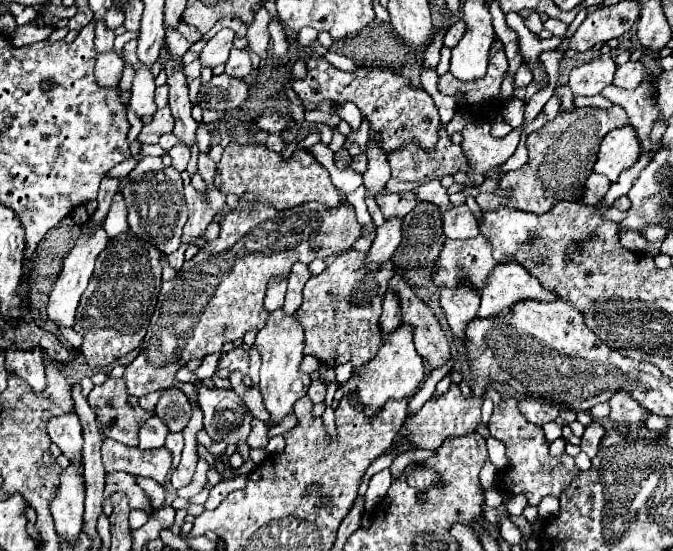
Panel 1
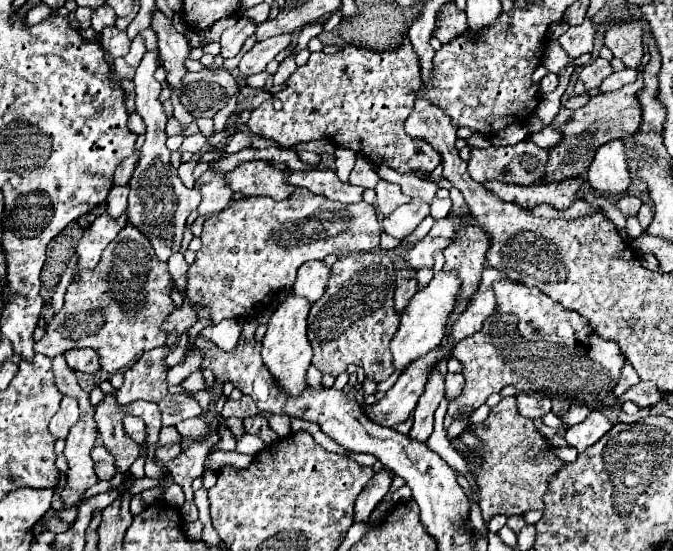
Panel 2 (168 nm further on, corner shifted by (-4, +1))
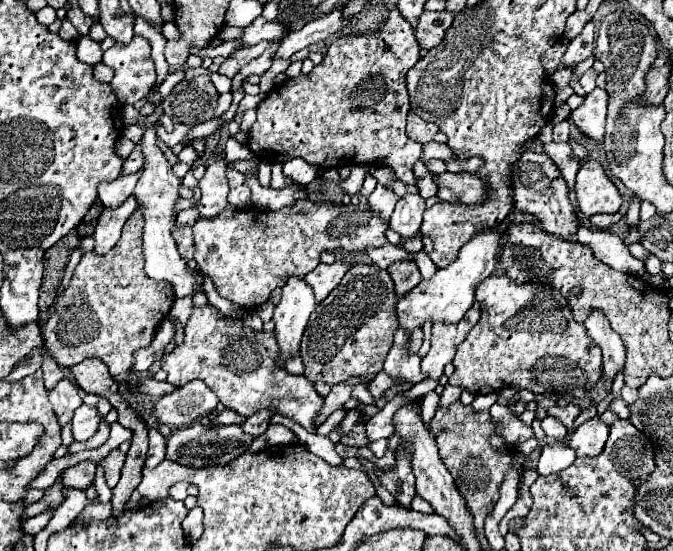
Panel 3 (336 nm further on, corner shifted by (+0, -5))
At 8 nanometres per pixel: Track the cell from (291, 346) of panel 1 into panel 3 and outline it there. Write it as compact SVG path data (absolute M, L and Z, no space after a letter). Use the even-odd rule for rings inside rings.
M290 276L282 286L282 300L274 310L276 338L280 346L280 362L296 356L300 350L300 338L308 324L310 314L316 310L316 300L312 288L304 278Z

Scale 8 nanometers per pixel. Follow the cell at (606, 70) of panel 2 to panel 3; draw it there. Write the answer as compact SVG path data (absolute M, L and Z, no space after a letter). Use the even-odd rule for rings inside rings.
M590 68L590 70L586 70L586 72L582 74L580 84L582 84L582 88L584 88L586 92L592 92L592 90L596 88L596 76L598 76L598 72L596 72L594 68Z

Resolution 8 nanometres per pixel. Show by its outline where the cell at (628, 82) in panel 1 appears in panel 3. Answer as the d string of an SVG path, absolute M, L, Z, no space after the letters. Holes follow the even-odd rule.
M602 88L592 90L582 106L572 110L570 122L580 128L580 132L588 138L592 138L596 144L602 144L604 138L604 120L606 120L606 104L608 104L608 94Z

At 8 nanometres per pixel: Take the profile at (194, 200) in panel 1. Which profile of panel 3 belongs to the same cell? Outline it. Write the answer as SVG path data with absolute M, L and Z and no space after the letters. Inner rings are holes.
M214 160L206 166L206 174L198 182L202 190L202 198L198 204L200 218L214 218L228 206L228 184L226 184L226 162Z

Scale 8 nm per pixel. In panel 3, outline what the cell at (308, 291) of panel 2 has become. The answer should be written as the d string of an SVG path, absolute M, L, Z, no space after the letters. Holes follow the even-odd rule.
M336 260L334 264L320 264L304 276L316 294L316 302L322 302L340 284L346 270L350 270L350 264L346 264L346 260Z

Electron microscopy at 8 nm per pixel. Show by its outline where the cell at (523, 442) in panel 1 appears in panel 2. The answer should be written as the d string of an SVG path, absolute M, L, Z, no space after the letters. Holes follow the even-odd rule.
M514 396L502 398L490 410L488 420L482 422L482 424L470 426L470 430L486 442L486 452L482 454L484 466L476 468L476 466L470 464L470 470L476 474L476 484L480 488L480 510L482 510L484 522L488 522L488 518L494 516L494 514L512 516L512 514L524 514L528 510L542 510L544 508L542 496L546 494L550 476L554 476L562 466L566 466L566 462L556 456L556 448L548 442L548 438L544 434L538 432L538 428L534 426L534 422L530 418L524 418L524 416L518 414L516 398Z

